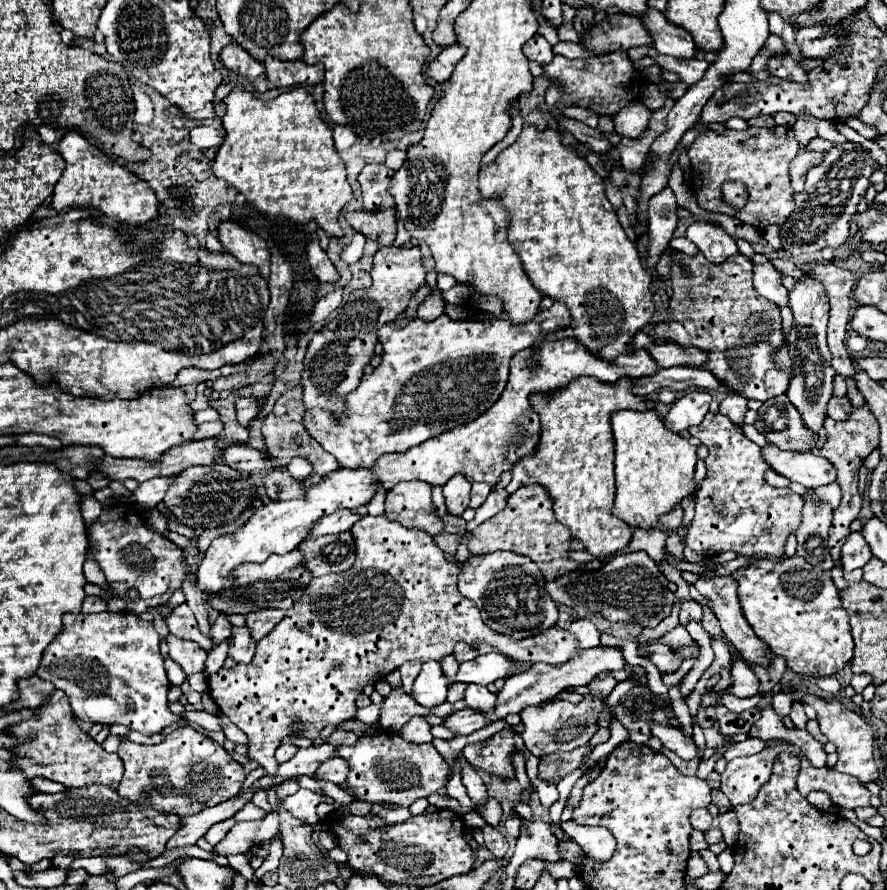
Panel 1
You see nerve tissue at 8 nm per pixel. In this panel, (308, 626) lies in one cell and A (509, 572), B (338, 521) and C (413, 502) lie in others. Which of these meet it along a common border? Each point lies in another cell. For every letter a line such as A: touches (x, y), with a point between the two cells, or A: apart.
A: touches (485, 622)
B: touches (355, 524)
C: touches (408, 527)

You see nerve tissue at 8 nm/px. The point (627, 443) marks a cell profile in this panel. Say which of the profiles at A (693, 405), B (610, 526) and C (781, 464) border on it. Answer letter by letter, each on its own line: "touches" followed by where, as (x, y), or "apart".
A: touches (667, 427)
B: touches (614, 460)
C: apart

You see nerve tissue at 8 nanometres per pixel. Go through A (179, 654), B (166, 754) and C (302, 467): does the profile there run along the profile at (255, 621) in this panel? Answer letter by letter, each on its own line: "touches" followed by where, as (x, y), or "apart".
A: apart
B: apart
C: apart

